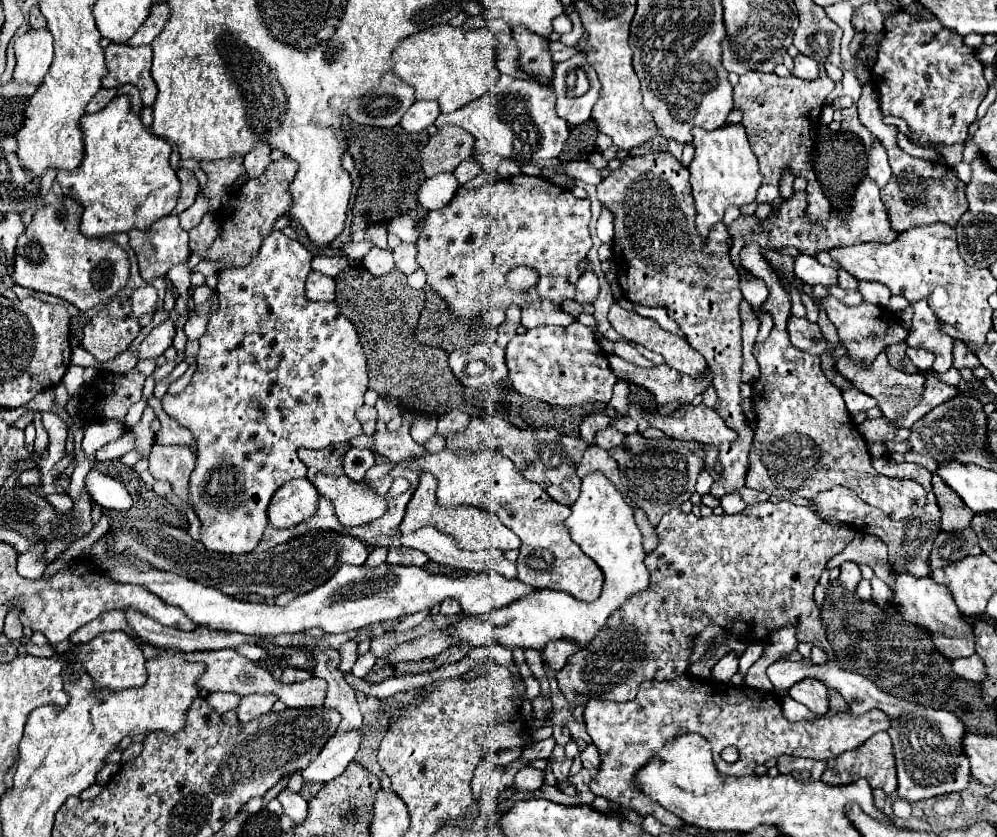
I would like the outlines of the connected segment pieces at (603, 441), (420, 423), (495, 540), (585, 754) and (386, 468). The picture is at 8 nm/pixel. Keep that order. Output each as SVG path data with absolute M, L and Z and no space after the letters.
M608 427L608 429L602 429L600 433L596 433L596 445L600 445L602 449L612 449L620 443L622 443L622 433L614 427Z
M420 415L410 427L410 435L412 435L414 441L424 445L436 433L436 425L438 425L436 415Z
M420 473L420 485L414 491L408 507L406 507L406 515L400 523L400 533L414 533L420 527L432 525L442 533L452 535L460 549L468 549L468 551L480 551L480 549L498 549L498 551L510 551L510 549L518 549L520 541L516 537L516 533L512 533L496 515L486 513L482 509L476 507L458 507L458 509L448 509L436 503L436 479L430 473Z
M588 745L584 751L580 751L580 761L584 765L584 769L590 769L590 771L596 771L600 767L600 755L598 755L598 749L594 745Z
M384 463L384 465L374 465L372 469L368 469L368 475L364 477L364 482L366 485L370 485L370 483L374 483L376 479L380 479L380 477L384 477L384 475L388 475L390 471L392 471L392 463Z

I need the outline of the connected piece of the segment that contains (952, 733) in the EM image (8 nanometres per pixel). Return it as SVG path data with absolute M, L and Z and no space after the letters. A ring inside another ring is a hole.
M802 659L798 663L776 661L768 667L766 673L768 679L774 683L774 687L782 691L788 691L794 683L804 679L820 679L824 685L838 689L846 699L846 703L850 705L850 709L884 711L892 719L892 725L887 732L891 737L893 753L896 755L896 765L898 765L898 791L896 791L898 797L906 801L920 801L936 795L948 795L954 791L960 793L962 789L968 787L970 767L968 767L968 757L964 755L960 745L966 729L954 713L896 699L886 691L878 689L870 679L862 677L860 673L844 671L832 661L824 661L820 665L812 663L810 659Z

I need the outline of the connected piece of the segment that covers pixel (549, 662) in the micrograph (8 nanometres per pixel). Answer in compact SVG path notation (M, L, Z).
M552 641L546 645L546 649L540 653L542 655L542 661L548 669L552 669L554 673L558 673L564 663L568 661L570 655L574 655L578 651L578 647L570 645L568 641Z

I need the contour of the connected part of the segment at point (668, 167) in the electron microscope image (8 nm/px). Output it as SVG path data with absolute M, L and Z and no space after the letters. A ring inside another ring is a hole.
M650 153L646 157L628 157L624 159L622 167L612 171L600 185L598 185L598 201L614 215L614 257L616 257L616 279L624 293L624 297L636 305L646 307L664 307L668 315L680 325L686 333L688 343L700 351L708 367L712 367L712 385L718 391L718 407L716 413L726 421L730 429L738 433L734 443L722 445L718 461L722 463L722 473L714 481L710 495L722 499L724 495L736 493L744 487L744 477L748 471L748 451L752 447L754 431L746 425L746 417L742 413L742 397L740 397L740 365L742 365L742 343L740 343L740 311L738 305L742 301L738 271L734 269L728 257L728 231L726 225L714 225L706 239L700 237L694 225L694 199L692 189L688 183L688 169L682 167L672 155L668 153Z

